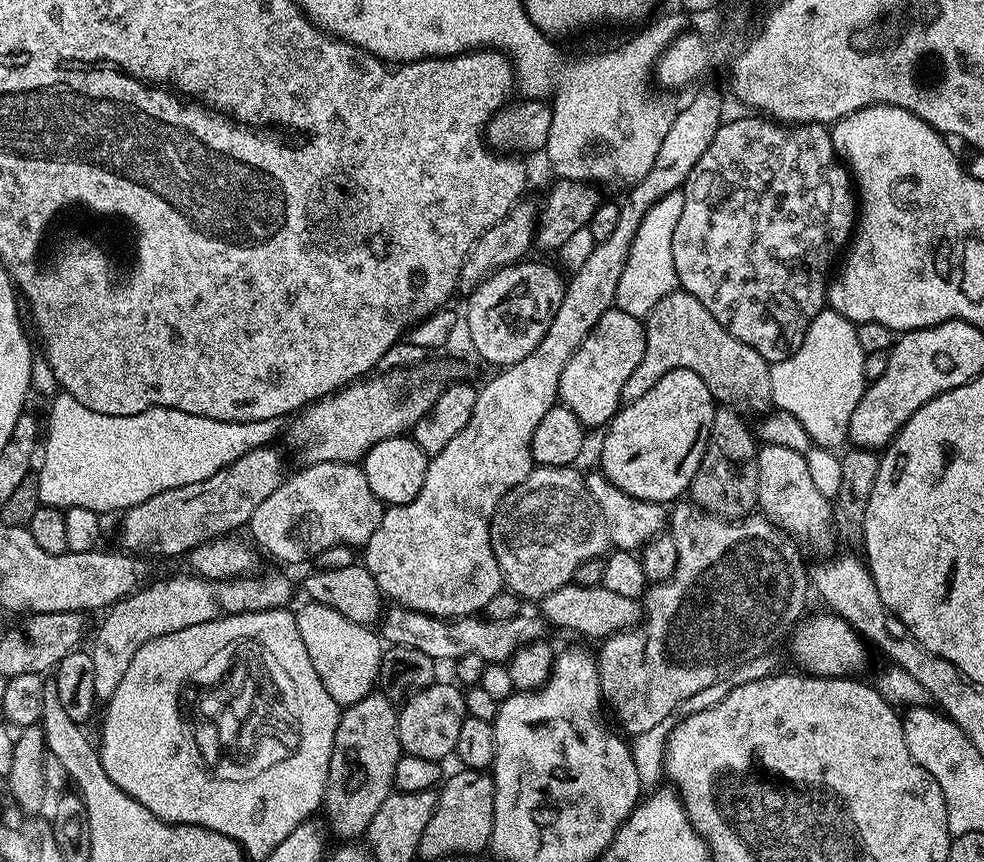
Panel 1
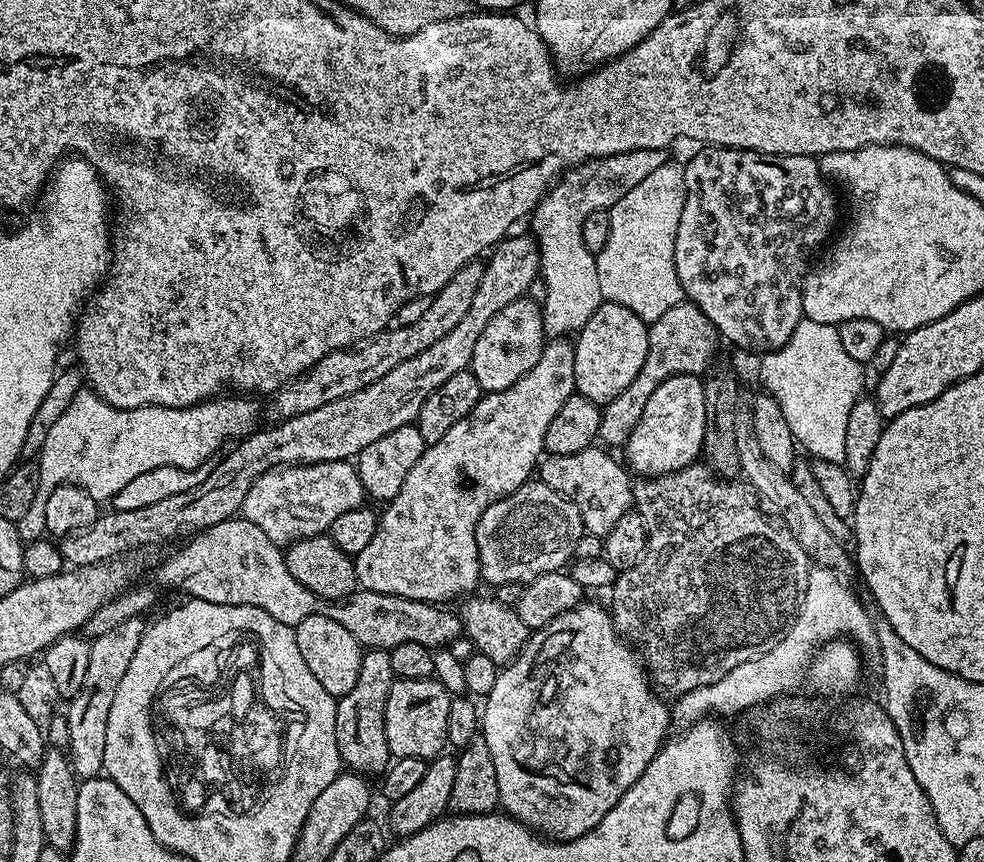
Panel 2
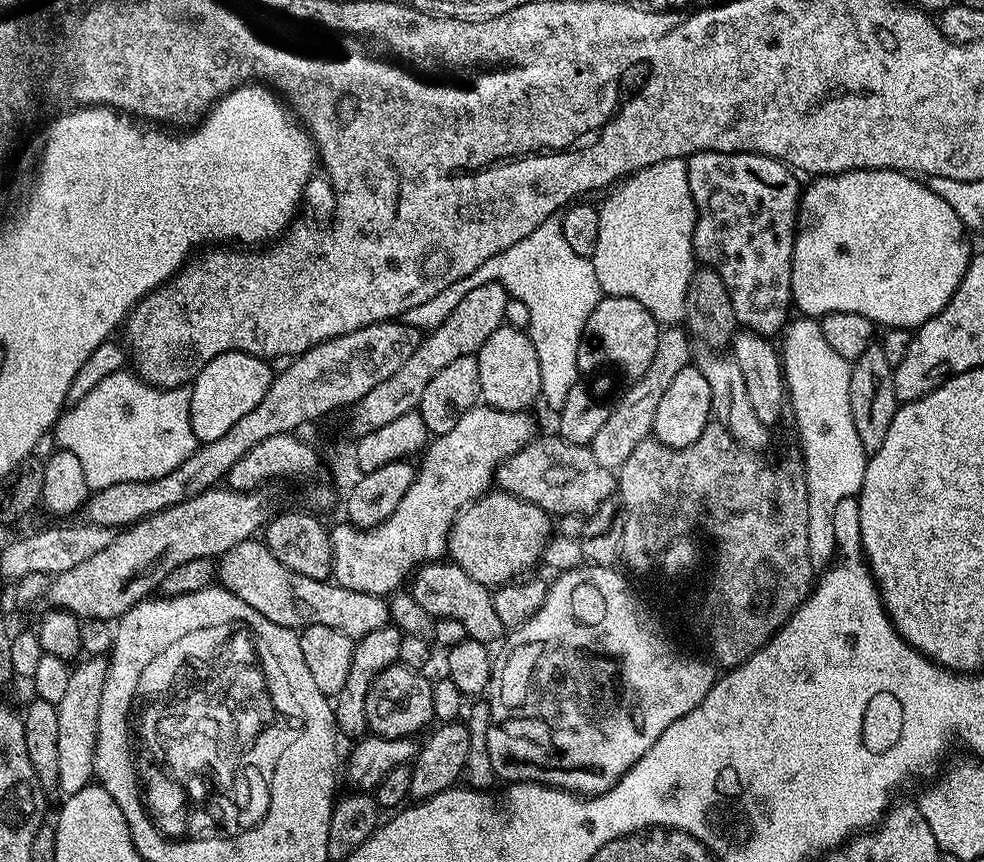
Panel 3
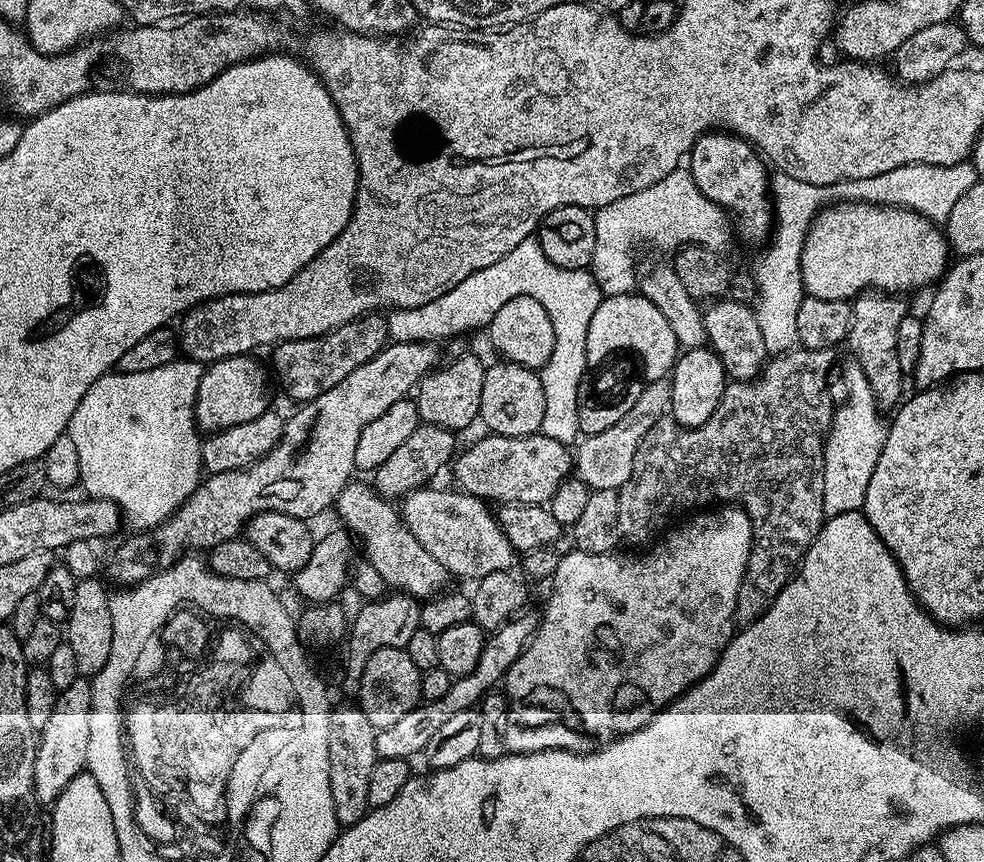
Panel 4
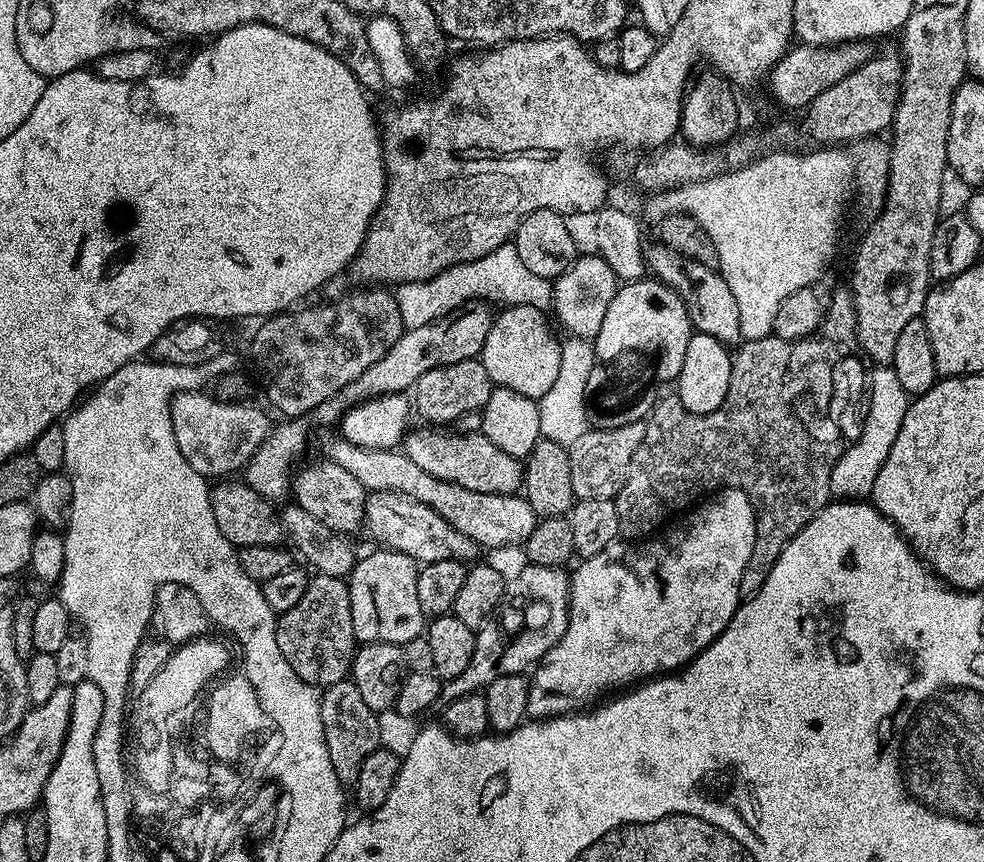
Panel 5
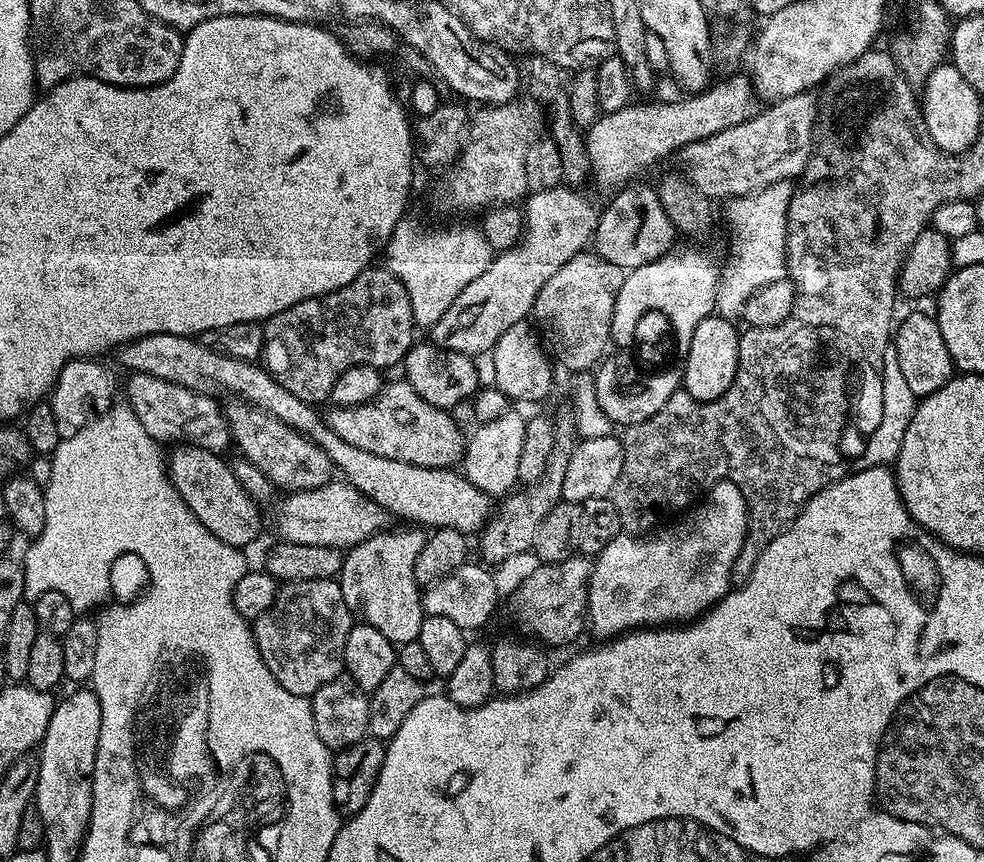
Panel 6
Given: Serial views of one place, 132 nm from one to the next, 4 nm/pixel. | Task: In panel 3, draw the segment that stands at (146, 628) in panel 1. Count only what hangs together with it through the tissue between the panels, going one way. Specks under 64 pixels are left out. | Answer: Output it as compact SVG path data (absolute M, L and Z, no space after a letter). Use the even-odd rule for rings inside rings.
M102 655L81 659L72 668L70 682L58 710L58 789L65 797L73 796L96 775L96 739L98 738L98 710L102 706L102 686L106 686L108 661Z

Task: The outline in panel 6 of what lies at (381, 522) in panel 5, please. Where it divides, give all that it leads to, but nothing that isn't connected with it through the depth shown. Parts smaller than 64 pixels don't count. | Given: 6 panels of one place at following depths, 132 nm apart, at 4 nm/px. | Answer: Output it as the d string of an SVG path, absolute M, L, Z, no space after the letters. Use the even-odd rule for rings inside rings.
M329 482L309 492L289 492L276 508L276 532L285 544L330 546L347 550L389 527L384 508L347 482Z

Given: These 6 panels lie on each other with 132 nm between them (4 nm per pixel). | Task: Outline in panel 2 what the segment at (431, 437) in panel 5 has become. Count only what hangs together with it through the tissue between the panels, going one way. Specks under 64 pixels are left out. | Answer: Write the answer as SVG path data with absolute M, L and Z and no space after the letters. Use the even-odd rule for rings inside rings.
M593 446L578 450L578 454L545 455L538 465L538 479L550 486L550 490L560 492L570 502L574 502L574 506L578 506L584 531L589 536L608 536L622 514L633 511L634 508L633 477L629 469L621 461L620 465L611 455L615 456L603 447Z

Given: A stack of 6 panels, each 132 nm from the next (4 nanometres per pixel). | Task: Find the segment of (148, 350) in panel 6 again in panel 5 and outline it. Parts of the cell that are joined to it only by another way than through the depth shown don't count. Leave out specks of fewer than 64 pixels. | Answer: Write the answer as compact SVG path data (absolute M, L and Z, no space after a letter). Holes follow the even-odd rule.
M339 434L333 436L333 440L325 442L323 455L342 466L342 470L354 474L368 492L397 492L430 506L430 510L442 514L454 530L466 534L481 549L504 548L507 544L523 545L534 530L538 517L523 495L478 494L478 490L466 490L466 486L426 474L426 470L416 466L403 450L360 448Z

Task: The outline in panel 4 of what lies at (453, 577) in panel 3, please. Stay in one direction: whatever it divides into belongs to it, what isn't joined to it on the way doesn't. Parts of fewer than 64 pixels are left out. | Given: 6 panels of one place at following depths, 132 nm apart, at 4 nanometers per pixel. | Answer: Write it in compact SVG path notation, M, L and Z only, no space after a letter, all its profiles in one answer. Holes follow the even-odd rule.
M349 482L346 487L338 494L334 505L334 512L340 515L340 520L345 529L353 537L364 539L364 548L368 551L366 560L372 564L378 573L382 574L382 578L388 586L399 590L403 595L414 596L417 601L423 602L429 600L432 596L437 596L449 587L450 574L446 570L446 566L442 566L442 562L438 562L438 558L433 558L427 550L414 538L414 534L410 534L410 530L404 525L403 519L395 507L383 497L377 495L375 489L368 485L356 484L357 482Z

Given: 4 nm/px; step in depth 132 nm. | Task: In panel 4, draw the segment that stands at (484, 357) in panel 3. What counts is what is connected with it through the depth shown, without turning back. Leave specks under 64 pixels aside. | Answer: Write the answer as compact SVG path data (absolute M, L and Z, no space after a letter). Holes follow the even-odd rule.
M509 362L489 363L484 369L480 420L497 436L534 436L546 414L546 394L542 394L539 371Z

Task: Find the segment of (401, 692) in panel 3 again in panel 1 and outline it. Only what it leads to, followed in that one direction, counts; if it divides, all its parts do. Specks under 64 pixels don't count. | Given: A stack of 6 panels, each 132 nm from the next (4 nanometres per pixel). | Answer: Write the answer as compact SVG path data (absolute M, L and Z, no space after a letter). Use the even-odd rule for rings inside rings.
M433 682L427 688L420 688L399 705L396 729L403 755L444 762L448 755L451 757L455 753L458 734L462 731L462 722L466 715L465 693L455 683L440 683Z

